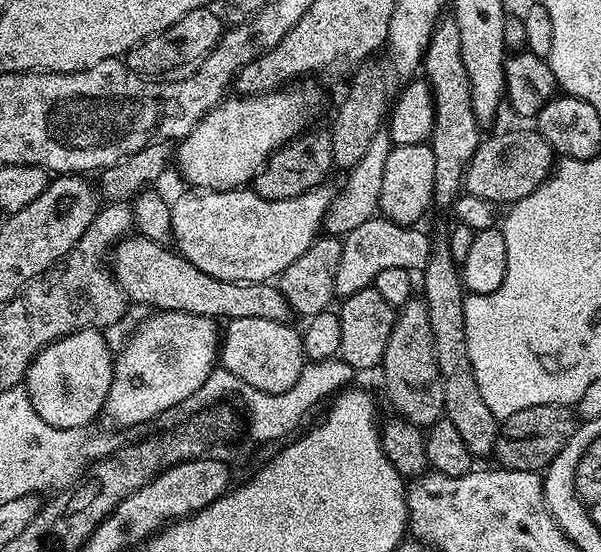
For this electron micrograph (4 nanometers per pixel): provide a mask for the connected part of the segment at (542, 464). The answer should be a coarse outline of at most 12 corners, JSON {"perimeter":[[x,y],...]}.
{"perimeter":[[538,404],[503,419],[494,458],[547,470],[574,436],[571,406]]}

